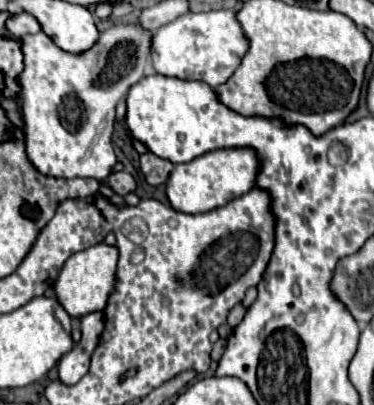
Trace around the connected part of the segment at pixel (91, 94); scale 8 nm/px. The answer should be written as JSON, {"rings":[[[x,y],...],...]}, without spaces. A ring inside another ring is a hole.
{"rings":[[[116,23],[100,33],[98,41],[82,53],[68,53],[60,49],[46,33],[20,37],[24,53],[24,71],[20,75],[20,105],[26,123],[26,153],[34,167],[52,177],[92,177],[102,181],[110,175],[116,165],[116,153],[112,147],[114,115],[116,103],[126,95],[126,91],[146,75],[146,65],[150,61],[154,31],[144,29],[140,23]]]}

